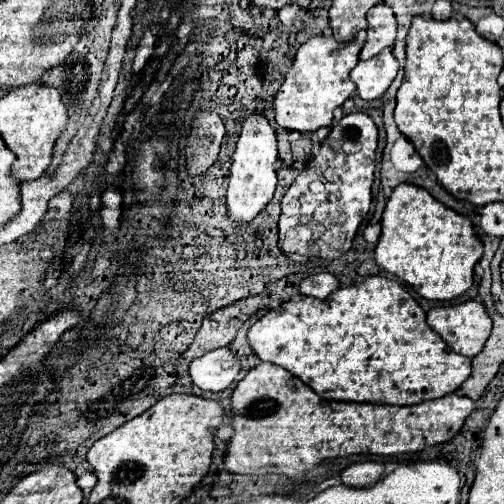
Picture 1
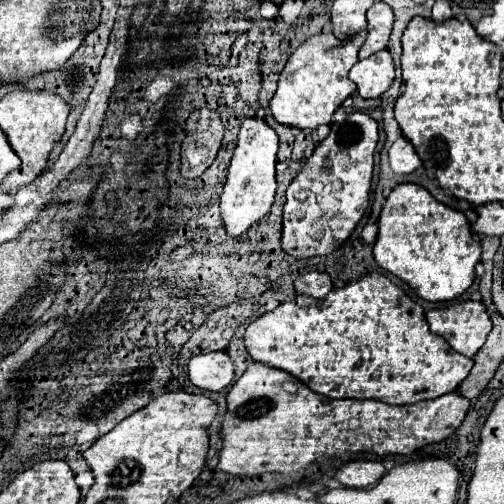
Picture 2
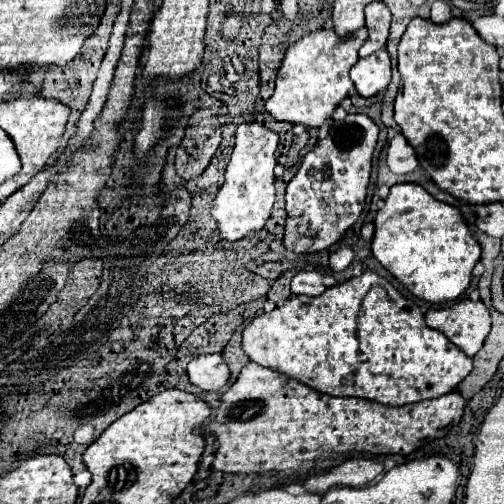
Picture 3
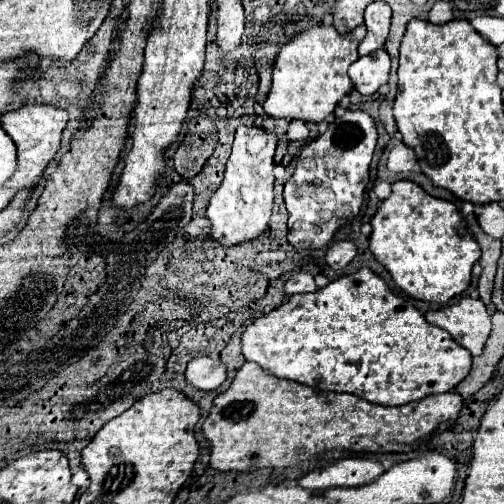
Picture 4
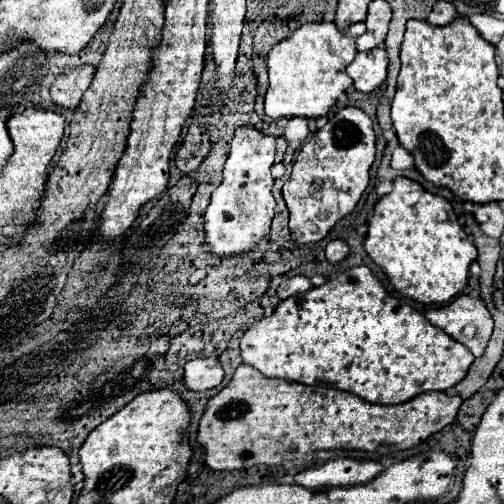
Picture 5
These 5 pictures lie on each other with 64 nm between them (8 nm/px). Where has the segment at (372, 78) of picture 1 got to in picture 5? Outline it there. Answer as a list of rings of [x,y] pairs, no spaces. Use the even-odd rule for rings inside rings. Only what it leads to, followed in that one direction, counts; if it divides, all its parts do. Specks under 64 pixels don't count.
[[[384,48],[358,52],[356,58],[348,64],[346,72],[354,80],[354,88],[356,90],[372,92],[386,80],[388,54],[386,54]]]

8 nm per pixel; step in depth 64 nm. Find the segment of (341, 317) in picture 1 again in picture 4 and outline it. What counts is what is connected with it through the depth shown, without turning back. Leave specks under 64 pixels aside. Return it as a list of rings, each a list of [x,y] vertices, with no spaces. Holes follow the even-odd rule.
[[[370,268],[344,274],[312,294],[290,296],[288,302],[254,320],[242,334],[242,354],[248,362],[256,362],[278,378],[320,390],[356,394],[380,406],[402,406],[430,394],[450,392],[468,376],[472,366],[472,354],[464,346],[442,328],[428,324],[412,304],[396,296]]]

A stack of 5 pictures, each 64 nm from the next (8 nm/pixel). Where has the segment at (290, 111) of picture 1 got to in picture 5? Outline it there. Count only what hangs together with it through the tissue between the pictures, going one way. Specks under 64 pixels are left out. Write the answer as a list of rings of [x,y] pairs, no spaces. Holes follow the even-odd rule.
[[[310,22],[300,26],[290,38],[272,46],[266,54],[270,86],[266,90],[264,112],[270,118],[320,118],[334,106],[336,98],[352,86],[346,66],[356,56],[356,38],[366,32],[366,24],[358,22],[346,32],[338,30],[334,22]]]

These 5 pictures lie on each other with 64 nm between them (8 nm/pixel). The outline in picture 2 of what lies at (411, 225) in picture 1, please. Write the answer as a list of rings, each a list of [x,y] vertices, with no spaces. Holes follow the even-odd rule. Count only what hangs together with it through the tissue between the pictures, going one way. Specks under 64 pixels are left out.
[[[398,184],[378,218],[374,258],[380,268],[404,280],[420,298],[428,302],[454,300],[474,282],[474,266],[480,260],[480,242],[474,240],[466,216],[432,198],[418,184]]]

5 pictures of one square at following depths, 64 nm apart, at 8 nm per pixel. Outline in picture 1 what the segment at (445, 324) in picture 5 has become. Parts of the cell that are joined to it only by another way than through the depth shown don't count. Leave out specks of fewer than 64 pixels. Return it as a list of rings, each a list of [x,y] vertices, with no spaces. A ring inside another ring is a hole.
[[[476,300],[432,308],[428,312],[428,324],[452,350],[468,358],[484,348],[492,330],[492,320],[484,304]]]

